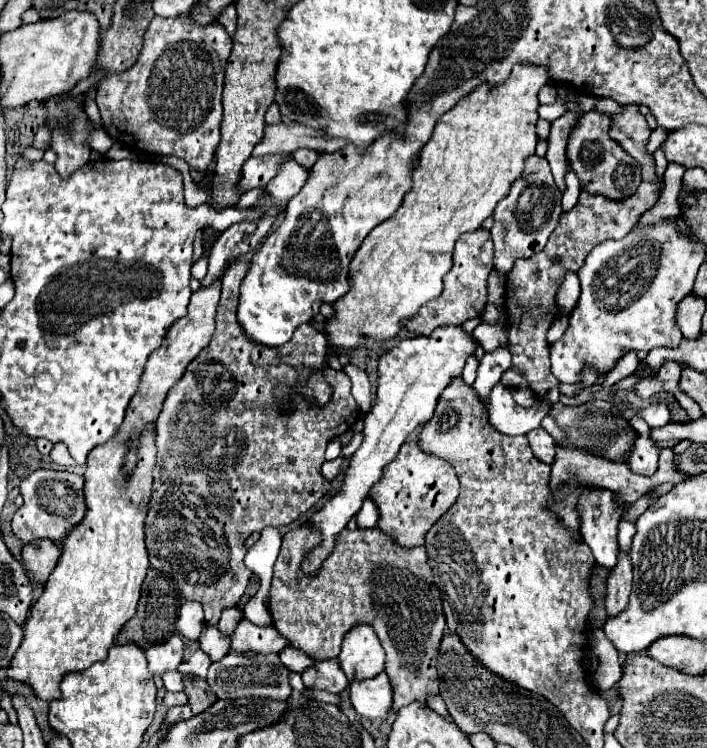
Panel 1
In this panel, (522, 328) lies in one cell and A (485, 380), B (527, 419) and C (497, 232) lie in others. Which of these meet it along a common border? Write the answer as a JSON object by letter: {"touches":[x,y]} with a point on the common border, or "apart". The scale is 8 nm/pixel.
{"A":{"touches":[510,365]},"B":{"touches":[545,392]},"C":{"touches":[538,251]}}

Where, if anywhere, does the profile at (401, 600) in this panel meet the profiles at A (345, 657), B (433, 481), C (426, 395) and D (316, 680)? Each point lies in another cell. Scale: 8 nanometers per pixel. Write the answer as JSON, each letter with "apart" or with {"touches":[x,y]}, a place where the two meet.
{"A":{"touches":[373,631]},"B":{"touches":[396,541]},"C":{"touches":[316,546]},"D":{"touches":[326,659]}}

